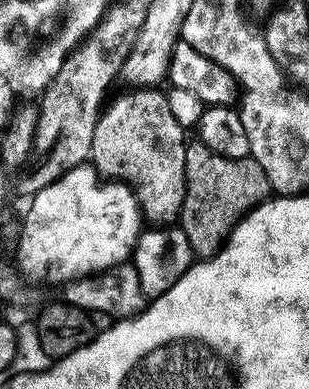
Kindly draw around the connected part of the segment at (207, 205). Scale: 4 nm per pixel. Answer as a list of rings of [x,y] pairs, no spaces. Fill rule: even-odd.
[[[201,142],[188,143],[185,150],[185,202],[178,223],[185,238],[189,238],[192,253],[199,258],[216,256],[240,220],[271,195],[271,183],[265,178],[265,170],[261,170],[250,156],[225,158],[210,152]]]

